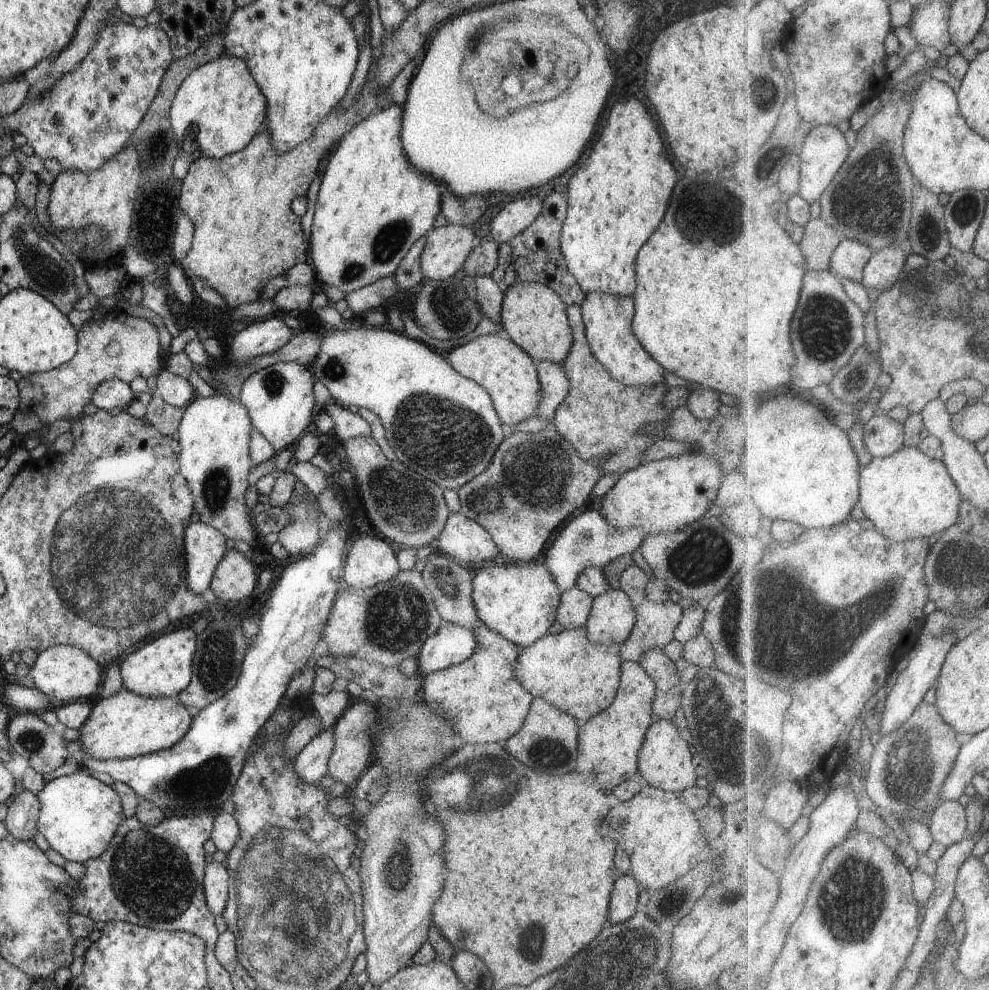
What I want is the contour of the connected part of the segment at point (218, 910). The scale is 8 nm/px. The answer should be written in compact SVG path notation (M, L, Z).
M215 861L206 864L202 882L202 890L208 910L212 914L222 915L226 907L231 879L228 878L228 870L222 863Z

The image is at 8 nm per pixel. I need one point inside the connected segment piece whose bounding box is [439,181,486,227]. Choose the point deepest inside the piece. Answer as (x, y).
(460, 211)

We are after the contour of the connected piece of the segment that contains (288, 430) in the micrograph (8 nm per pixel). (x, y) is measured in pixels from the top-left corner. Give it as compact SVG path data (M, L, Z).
M283 361L256 371L242 384L239 402L248 410L254 429L274 446L277 454L295 445L314 425L319 409L312 393L315 380L310 367Z

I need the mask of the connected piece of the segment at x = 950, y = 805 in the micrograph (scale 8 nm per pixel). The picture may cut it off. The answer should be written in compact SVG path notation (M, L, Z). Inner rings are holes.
M947 801L936 810L930 821L935 840L950 848L960 844L969 835L969 815L967 807L958 801Z

